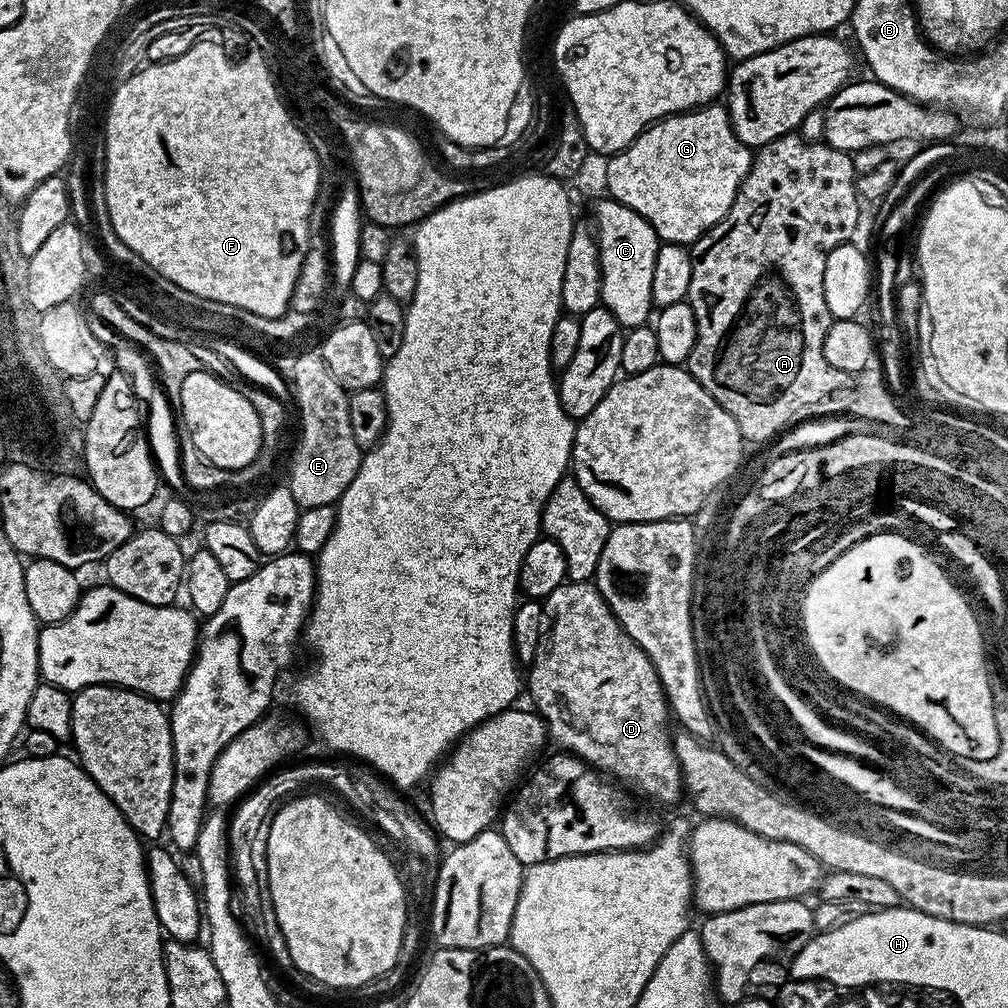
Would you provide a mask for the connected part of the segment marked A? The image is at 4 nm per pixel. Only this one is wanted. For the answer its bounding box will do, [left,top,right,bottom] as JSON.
[686,134,862,444]

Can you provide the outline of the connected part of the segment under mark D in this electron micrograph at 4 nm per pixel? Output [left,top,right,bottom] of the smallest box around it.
[526,582,684,804]

